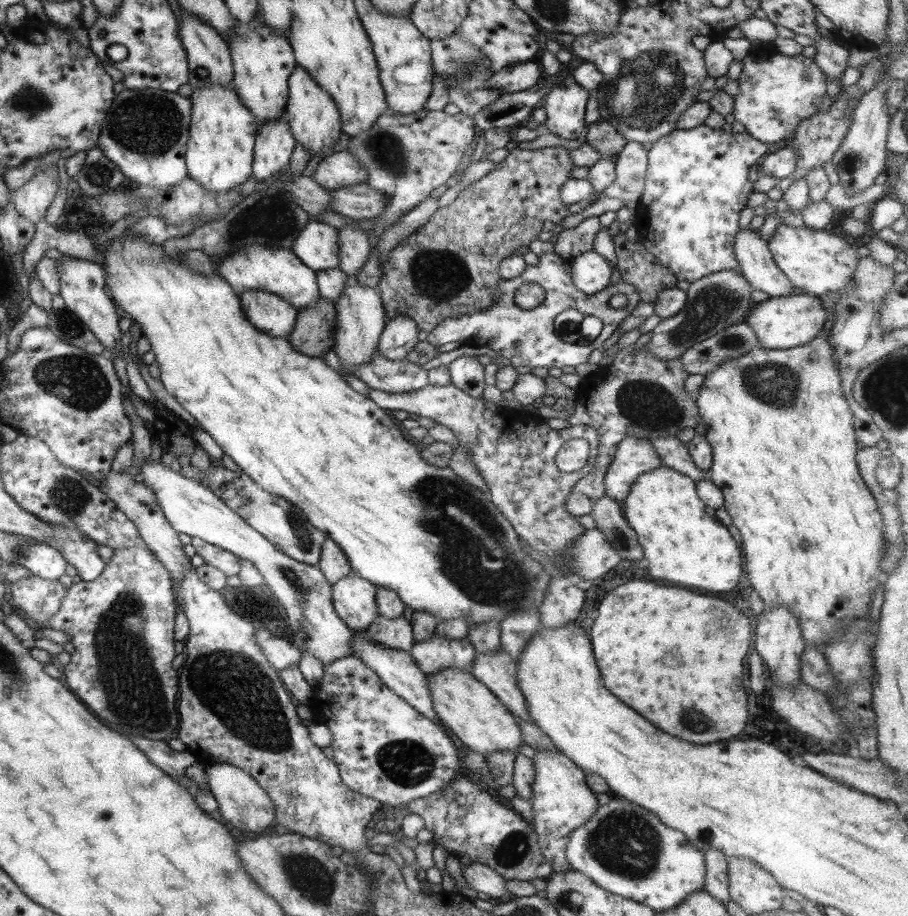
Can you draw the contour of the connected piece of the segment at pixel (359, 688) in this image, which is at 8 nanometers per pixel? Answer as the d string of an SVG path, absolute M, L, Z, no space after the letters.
M348 655L346 658L335 660L332 664L324 666L322 685L314 686L314 696L309 702L309 708L313 711L312 720L316 723L325 724L333 734L333 741L330 747L334 750L334 761L338 766L340 777L348 789L363 794L365 797L372 798L381 802L386 807L403 807L404 804L416 798L424 798L430 794L442 790L452 779L460 776L464 768L462 766L462 754L459 743L455 741L452 734L448 734L440 724L422 716L413 706L402 700L393 690L386 686L382 679L372 670L361 658Z

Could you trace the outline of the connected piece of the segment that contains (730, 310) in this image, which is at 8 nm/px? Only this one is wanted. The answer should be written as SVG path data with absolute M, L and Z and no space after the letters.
M722 271L700 278L690 284L686 292L688 302L681 312L672 318L664 318L652 331L652 339L645 346L650 354L661 359L673 359L684 355L694 344L718 334L729 326L745 322L757 303L750 295L752 289L737 271Z

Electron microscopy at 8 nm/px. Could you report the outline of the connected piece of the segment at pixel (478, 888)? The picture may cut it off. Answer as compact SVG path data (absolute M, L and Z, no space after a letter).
M472 862L470 866L462 870L468 887L477 893L486 893L496 900L507 895L507 880L489 866Z

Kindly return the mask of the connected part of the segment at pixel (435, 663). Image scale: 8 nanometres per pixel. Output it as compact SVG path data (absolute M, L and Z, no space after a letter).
M433 634L428 640L415 642L410 654L427 675L443 668L456 668L470 673L477 650L467 639L450 640Z

